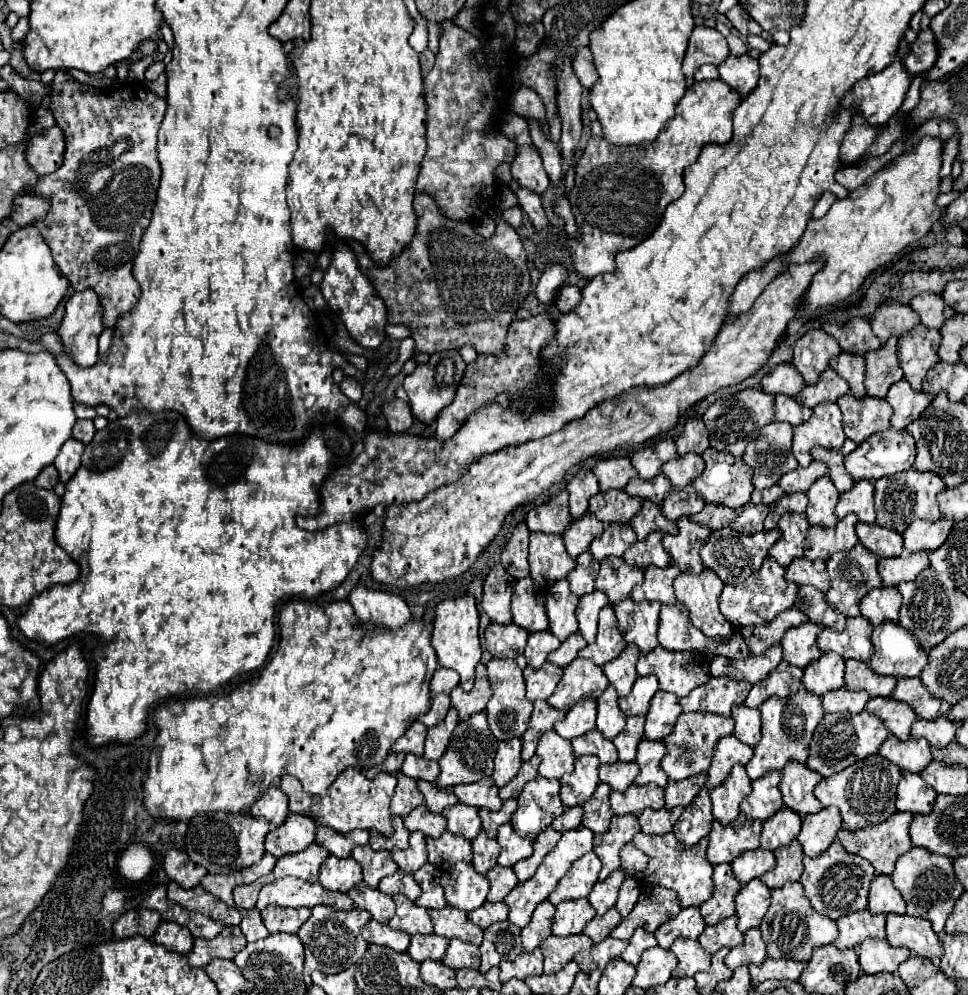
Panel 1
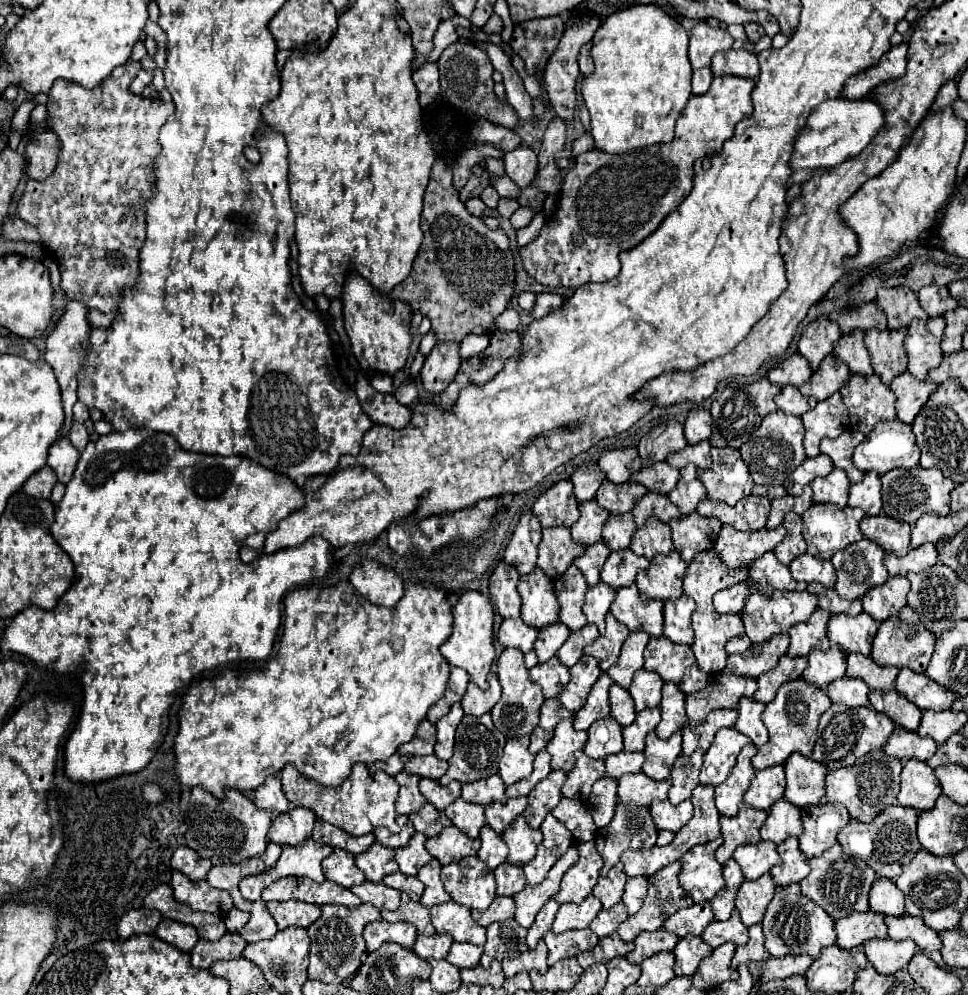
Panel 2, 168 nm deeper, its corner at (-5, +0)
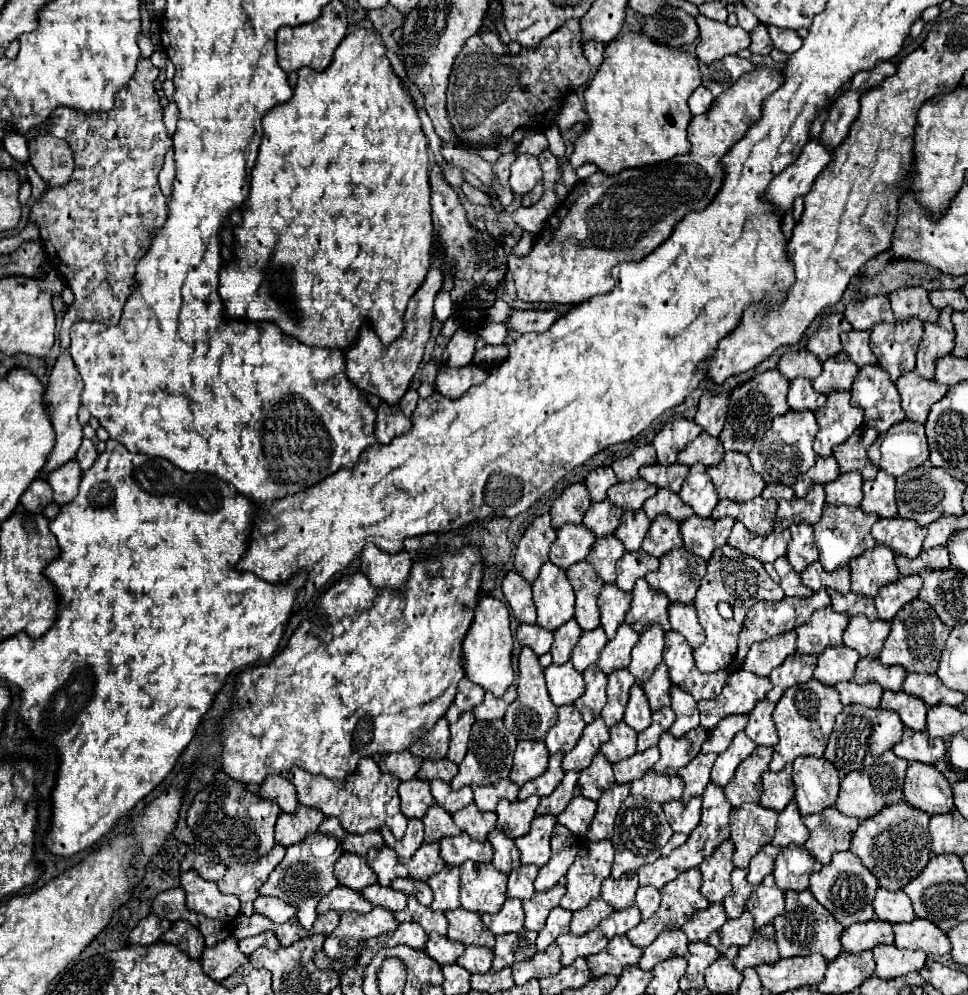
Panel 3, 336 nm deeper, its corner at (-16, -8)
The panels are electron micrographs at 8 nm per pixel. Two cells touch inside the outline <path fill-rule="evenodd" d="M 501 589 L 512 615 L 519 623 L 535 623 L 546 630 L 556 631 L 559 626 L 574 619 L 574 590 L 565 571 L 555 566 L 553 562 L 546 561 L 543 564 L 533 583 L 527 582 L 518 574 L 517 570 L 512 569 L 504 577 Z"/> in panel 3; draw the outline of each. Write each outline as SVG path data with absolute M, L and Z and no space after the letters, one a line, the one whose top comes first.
M546 561L531 587L537 609L535 624L556 631L559 626L574 619L574 590L562 568Z
M512 569L504 577L501 585L507 605L512 615L519 623L534 624L537 619L537 609L532 594L531 582L527 582Z

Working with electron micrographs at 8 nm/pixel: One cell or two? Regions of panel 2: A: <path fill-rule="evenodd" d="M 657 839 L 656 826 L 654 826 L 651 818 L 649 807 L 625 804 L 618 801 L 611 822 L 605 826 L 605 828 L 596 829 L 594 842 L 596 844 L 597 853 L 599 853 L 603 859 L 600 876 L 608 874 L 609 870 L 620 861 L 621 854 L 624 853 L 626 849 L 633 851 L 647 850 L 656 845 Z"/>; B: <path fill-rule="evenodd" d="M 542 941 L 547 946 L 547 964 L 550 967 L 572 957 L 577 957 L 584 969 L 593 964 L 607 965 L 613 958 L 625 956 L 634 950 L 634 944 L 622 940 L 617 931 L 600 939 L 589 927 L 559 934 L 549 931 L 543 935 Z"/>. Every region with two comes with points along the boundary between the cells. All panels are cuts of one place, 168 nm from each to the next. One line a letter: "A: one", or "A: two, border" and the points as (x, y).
A: one
B: two, border (600, 939), (590, 949), (585, 949), (575, 956)

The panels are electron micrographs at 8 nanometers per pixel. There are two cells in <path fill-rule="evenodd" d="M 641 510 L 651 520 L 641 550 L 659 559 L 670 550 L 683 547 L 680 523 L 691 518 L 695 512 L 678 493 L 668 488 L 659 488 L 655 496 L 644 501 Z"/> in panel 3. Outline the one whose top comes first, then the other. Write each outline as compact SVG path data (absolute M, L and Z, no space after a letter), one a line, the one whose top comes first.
M659 488L655 496L644 501L641 510L644 510L650 520L654 520L659 514L667 514L679 523L691 518L695 513L691 506L683 502L678 493L668 488Z
M659 514L651 520L650 529L641 544L641 550L654 556L663 558L664 554L675 548L683 547L680 523L667 514Z

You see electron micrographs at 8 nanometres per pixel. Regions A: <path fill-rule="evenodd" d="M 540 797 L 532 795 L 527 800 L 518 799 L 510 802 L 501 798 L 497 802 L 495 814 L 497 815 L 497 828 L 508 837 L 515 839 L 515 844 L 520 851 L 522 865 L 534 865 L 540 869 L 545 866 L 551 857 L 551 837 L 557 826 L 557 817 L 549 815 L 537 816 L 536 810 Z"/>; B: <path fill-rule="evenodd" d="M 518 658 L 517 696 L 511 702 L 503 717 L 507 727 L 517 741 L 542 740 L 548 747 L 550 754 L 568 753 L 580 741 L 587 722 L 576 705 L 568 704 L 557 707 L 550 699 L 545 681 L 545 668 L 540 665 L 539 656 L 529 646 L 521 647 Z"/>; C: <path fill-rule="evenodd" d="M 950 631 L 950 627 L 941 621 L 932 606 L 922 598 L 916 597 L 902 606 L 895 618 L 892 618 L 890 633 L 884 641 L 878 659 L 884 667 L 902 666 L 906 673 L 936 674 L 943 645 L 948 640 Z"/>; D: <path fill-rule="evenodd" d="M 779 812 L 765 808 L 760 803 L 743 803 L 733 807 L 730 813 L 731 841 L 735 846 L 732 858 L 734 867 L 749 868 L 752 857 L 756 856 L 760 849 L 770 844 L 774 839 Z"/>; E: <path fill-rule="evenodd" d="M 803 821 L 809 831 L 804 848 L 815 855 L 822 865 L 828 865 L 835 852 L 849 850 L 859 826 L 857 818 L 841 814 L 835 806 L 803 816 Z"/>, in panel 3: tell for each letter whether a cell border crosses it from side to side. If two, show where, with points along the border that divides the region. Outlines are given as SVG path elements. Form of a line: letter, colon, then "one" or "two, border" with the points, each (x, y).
A: two, border (536, 815), (531, 820), (528, 831), (515, 839)
B: two, border (557, 707), (556, 721), (547, 730), (544, 740)
C: one
D: one
E: one

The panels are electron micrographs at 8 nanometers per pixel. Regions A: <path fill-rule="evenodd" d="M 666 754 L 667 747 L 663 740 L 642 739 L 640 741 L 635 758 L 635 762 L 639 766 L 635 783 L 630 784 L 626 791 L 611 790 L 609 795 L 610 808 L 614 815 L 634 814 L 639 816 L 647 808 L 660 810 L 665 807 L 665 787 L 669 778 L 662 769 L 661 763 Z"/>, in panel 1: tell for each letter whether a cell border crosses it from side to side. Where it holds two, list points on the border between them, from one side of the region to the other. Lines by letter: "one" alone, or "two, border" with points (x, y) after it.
A: two, border (635, 784), (642, 785), (653, 782), (664, 788)

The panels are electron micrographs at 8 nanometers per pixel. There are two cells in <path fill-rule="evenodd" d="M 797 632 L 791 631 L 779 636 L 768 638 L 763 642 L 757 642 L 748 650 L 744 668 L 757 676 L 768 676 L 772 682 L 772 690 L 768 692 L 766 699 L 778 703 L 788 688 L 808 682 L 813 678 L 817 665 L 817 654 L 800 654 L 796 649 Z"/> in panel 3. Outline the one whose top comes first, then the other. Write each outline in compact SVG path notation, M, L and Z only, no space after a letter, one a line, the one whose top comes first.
M791 631L757 642L748 650L744 668L757 676L768 676L785 658L797 653L797 632Z
M794 653L785 658L784 662L772 670L770 680L772 690L768 692L766 699L778 703L788 688L808 682L813 678L817 665L817 654Z

